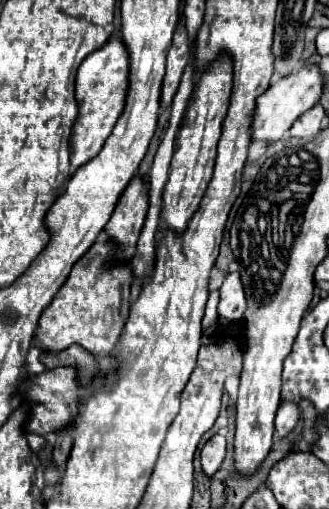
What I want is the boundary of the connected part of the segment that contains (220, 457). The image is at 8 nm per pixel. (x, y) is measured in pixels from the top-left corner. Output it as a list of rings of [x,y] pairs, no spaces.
[[[214,435],[214,437],[202,447],[200,459],[202,459],[202,469],[204,469],[204,473],[206,473],[208,477],[214,475],[214,471],[218,471],[218,467],[220,467],[222,461],[224,461],[224,455],[226,455],[226,437],[224,437],[224,435]]]

